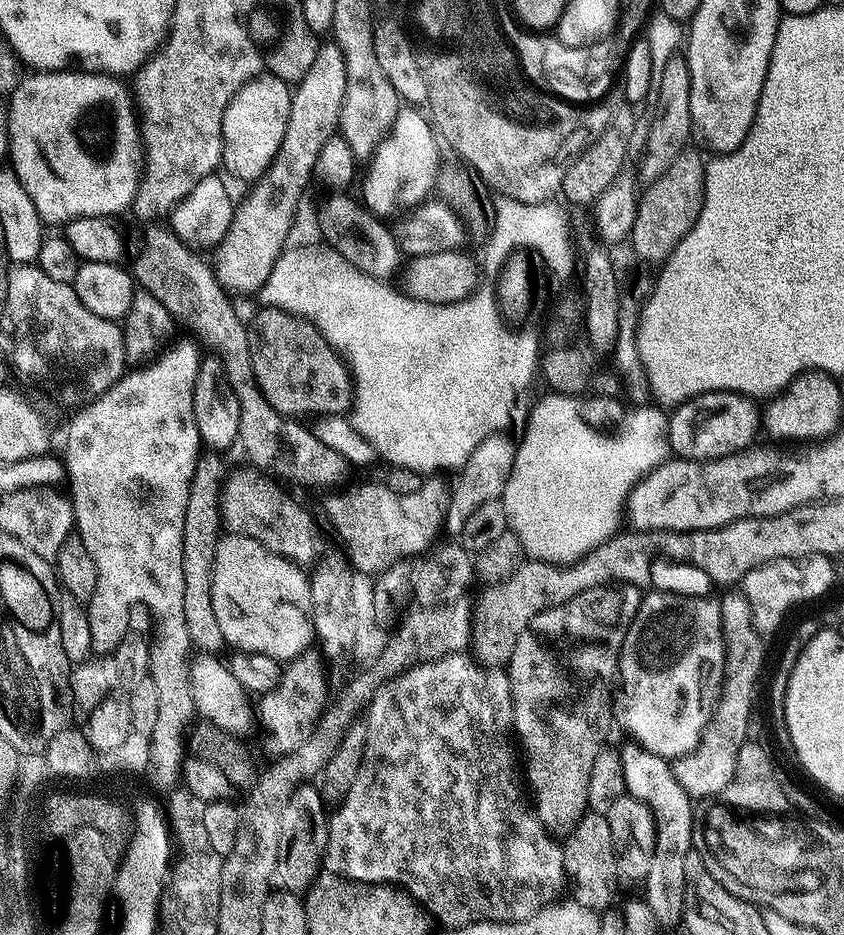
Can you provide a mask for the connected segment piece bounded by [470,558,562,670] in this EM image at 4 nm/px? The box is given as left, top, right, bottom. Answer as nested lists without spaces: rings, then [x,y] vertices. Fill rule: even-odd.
[[[525,559],[510,574],[510,578],[504,580],[504,592],[490,592],[486,588],[488,596],[482,591],[474,602],[480,605],[480,612],[471,609],[470,652],[477,664],[485,668],[503,669],[508,659],[514,654],[514,646],[518,638],[528,631],[530,622],[540,612],[547,608],[553,608],[562,603],[560,596],[560,572],[561,569],[555,564],[547,564],[541,560]],[[484,604],[492,604],[488,612],[484,612]]]

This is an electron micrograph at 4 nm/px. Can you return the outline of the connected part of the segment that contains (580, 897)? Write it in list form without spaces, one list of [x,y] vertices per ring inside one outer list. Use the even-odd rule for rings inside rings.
[[[603,812],[584,813],[574,830],[563,837],[564,875],[571,899],[599,914],[611,907],[616,896],[616,855],[614,838],[610,838],[610,822]]]

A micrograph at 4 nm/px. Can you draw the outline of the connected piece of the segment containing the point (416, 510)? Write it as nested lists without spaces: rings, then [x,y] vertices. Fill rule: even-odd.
[[[436,474],[429,475],[422,486],[418,486],[418,490],[414,490],[414,494],[394,494],[386,486],[381,486],[380,488],[376,484],[364,484],[361,488],[356,488],[352,493],[341,491],[339,494],[341,496],[336,496],[328,504],[328,512],[332,515],[332,522],[336,526],[337,532],[340,534],[341,538],[344,539],[344,544],[348,549],[346,549],[346,555],[355,571],[360,572],[372,572],[371,574],[379,574],[385,572],[385,570],[392,564],[396,564],[400,560],[408,560],[413,558],[412,556],[419,557],[421,554],[427,553],[429,549],[437,543],[436,535],[442,532],[442,525],[444,524],[444,516],[448,513],[448,500],[450,497],[450,484],[446,479],[439,480],[441,477]]]

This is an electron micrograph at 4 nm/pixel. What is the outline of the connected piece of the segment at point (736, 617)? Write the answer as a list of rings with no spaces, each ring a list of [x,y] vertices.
[[[740,590],[725,592],[728,593],[719,597],[724,635],[724,683],[720,686],[720,696],[694,750],[679,756],[671,765],[678,786],[682,786],[682,790],[686,790],[686,794],[693,798],[718,794],[734,778],[738,750],[747,741],[747,722],[754,715],[752,695],[756,692],[756,683],[764,668],[764,644],[760,641],[763,639],[752,624],[748,599]]]

